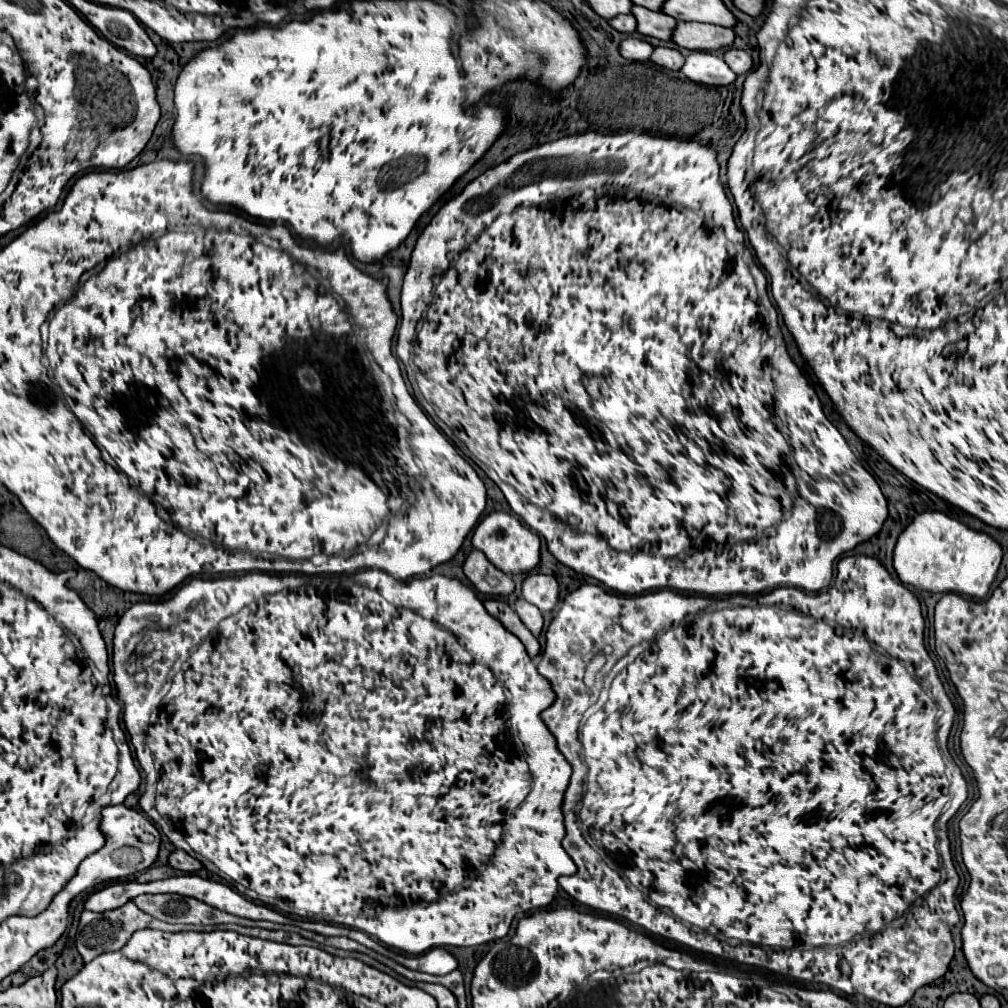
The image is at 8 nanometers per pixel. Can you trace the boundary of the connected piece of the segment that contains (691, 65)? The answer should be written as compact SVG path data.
M691 51L685 57L685 65L681 67L681 73L695 81L695 83L703 83L703 85L729 85L735 81L735 73L727 67L727 63L717 57L711 55L707 51Z

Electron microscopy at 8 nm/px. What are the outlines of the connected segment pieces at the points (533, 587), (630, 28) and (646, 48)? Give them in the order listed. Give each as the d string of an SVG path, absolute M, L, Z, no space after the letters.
M527 573L523 579L523 597L537 605L543 613L553 611L559 601L559 585L555 577L541 573Z
M629 13L629 15L613 17L613 19L609 21L609 25L611 25L615 31L619 31L619 33L629 33L629 35L633 35L637 23L635 23L635 17Z
M627 37L619 45L621 57L625 57L629 61L647 61L651 57L651 51L653 51L653 45L649 45L643 39L635 39L635 37Z

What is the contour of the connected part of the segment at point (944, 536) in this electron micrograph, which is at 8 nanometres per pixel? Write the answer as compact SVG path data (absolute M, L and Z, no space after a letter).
M939 511L917 515L899 535L893 565L899 581L931 593L959 593L983 599L997 575L1003 549L989 535L969 529Z

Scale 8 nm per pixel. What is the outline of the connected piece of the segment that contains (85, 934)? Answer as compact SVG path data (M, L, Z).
M125 903L115 911L105 911L105 913L93 913L93 911L83 911L79 917L79 933L75 937L75 947L83 959L83 963L89 963L91 959L95 959L99 953L107 953L107 951L119 951L123 949L123 945L129 941L129 937L139 931L139 929L161 929L161 931L191 931L191 925L169 925L169 923L161 923L157 919L153 919L151 915L143 913L141 909L135 907L135 903Z

